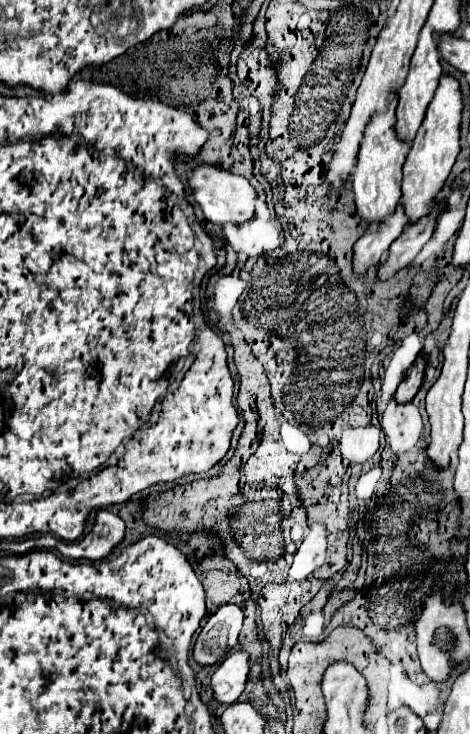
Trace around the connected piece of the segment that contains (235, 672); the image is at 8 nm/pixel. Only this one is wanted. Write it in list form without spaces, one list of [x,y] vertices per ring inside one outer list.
[[[243,651],[231,653],[213,673],[211,687],[215,691],[215,699],[227,705],[235,703],[239,695],[245,691],[247,677],[249,677],[249,653]]]

